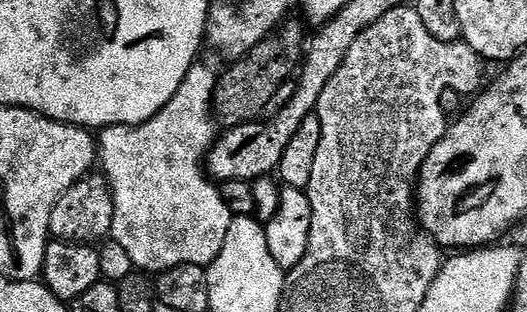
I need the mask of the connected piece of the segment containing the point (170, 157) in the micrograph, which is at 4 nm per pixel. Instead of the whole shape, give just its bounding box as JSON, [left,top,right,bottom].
[97,59,233,274]

